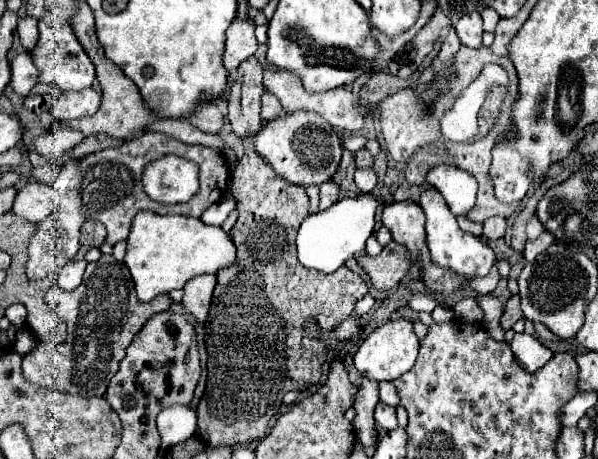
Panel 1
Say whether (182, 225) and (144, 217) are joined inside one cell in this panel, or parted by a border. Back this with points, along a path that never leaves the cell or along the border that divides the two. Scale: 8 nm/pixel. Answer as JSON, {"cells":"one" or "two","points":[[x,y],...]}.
{"cells":"one","points":[[163,223]]}

